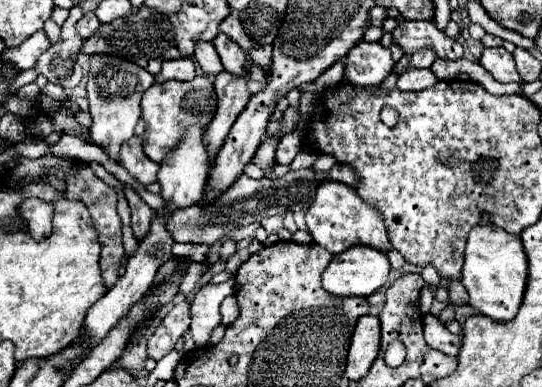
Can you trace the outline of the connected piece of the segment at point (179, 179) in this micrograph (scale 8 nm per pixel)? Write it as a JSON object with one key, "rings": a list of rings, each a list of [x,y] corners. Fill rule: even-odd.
{"rings":[[[199,126],[187,128],[177,150],[171,156],[167,156],[167,160],[161,162],[161,170],[159,170],[157,178],[161,182],[161,196],[167,202],[167,206],[163,210],[171,212],[175,208],[193,206],[203,196],[203,186],[205,186],[205,176],[207,176],[207,152],[201,142],[203,130],[205,128],[199,128]]]}

